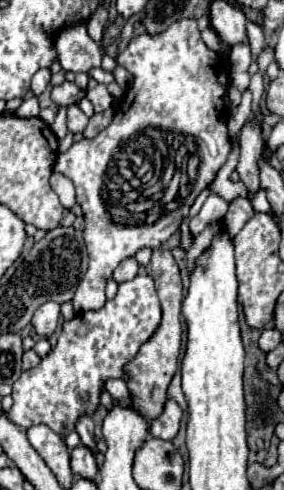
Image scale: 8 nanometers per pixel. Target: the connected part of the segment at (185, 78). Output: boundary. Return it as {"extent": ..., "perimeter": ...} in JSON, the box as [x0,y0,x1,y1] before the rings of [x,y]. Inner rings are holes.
{"extent":[55,19,231,313],"perimeter":[[[195,19],[177,21],[167,31],[159,33],[159,37],[147,37],[147,33],[135,37],[129,47],[121,51],[117,63],[133,75],[133,85],[117,107],[113,123],[93,139],[73,143],[69,151],[59,153],[55,163],[55,171],[73,181],[77,205],[81,205],[85,217],[83,239],[89,253],[89,269],[73,297],[75,313],[101,309],[105,305],[105,285],[113,269],[143,247],[157,249],[179,229],[193,201],[213,181],[213,175],[221,169],[231,151],[223,97],[229,87],[227,65],[201,41]],[[133,177],[141,181],[137,189],[129,189]]]}

